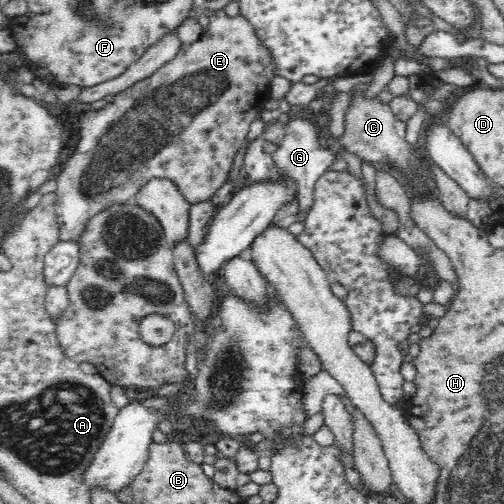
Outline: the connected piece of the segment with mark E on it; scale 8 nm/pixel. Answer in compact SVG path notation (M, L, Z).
M214 9L212 14L208 16L210 24L208 28L203 31L203 34L192 44L184 44L180 46L178 54L168 60L164 65L157 68L148 78L132 84L130 88L118 92L114 96L114 100L108 103L100 110L87 111L80 120L80 140L78 140L74 154L70 156L64 163L66 164L59 176L56 179L55 190L55 219L58 223L59 237L58 242L69 243L78 240L80 233L84 230L87 220L98 211L105 209L110 203L124 203L132 201L135 192L151 178L164 177L174 182L182 196L190 203L204 202L214 196L214 193L228 178L230 169L233 167L234 158L242 146L242 140L248 132L250 122L256 120L256 116L264 110L266 102L271 98L270 80L276 76L277 66L275 65L275 57L272 50L265 42L257 36L254 26L250 20L247 20L242 13L228 16L225 9Z

